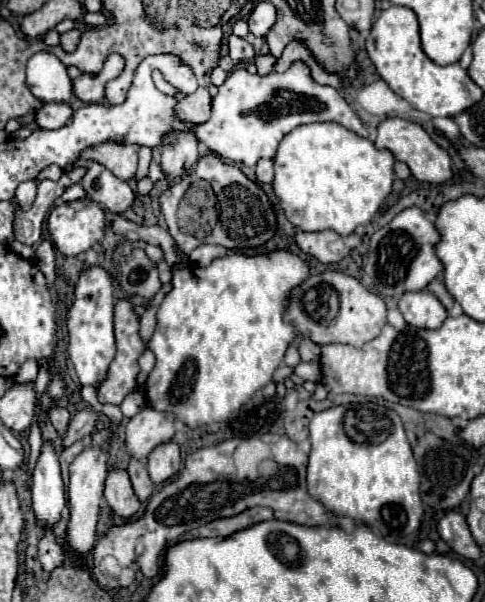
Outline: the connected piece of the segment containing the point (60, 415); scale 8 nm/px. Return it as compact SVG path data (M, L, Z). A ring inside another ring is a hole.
M53 405L53 407L49 409L49 421L51 421L51 425L57 429L57 433L63 435L65 429L67 429L67 423L69 423L69 411L67 411L65 407Z

